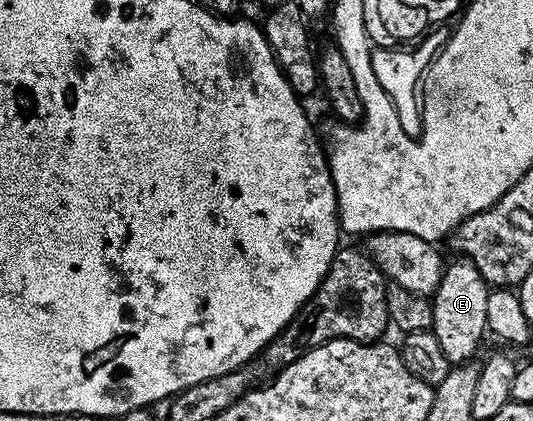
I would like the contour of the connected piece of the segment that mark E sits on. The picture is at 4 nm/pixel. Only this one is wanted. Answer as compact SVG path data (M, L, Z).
M456 257L444 268L444 276L438 285L436 294L431 296L432 329L436 335L442 353L446 353L449 364L467 363L480 347L484 335L488 331L486 321L486 305L490 294L490 285L478 273L476 266L469 259Z

